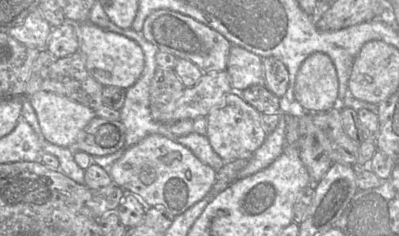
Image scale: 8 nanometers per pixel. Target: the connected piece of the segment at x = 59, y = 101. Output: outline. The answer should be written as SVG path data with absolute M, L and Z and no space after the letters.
M36 92L29 96L29 101L37 115L45 140L61 147L72 147L89 122L96 117L93 109L53 92Z

